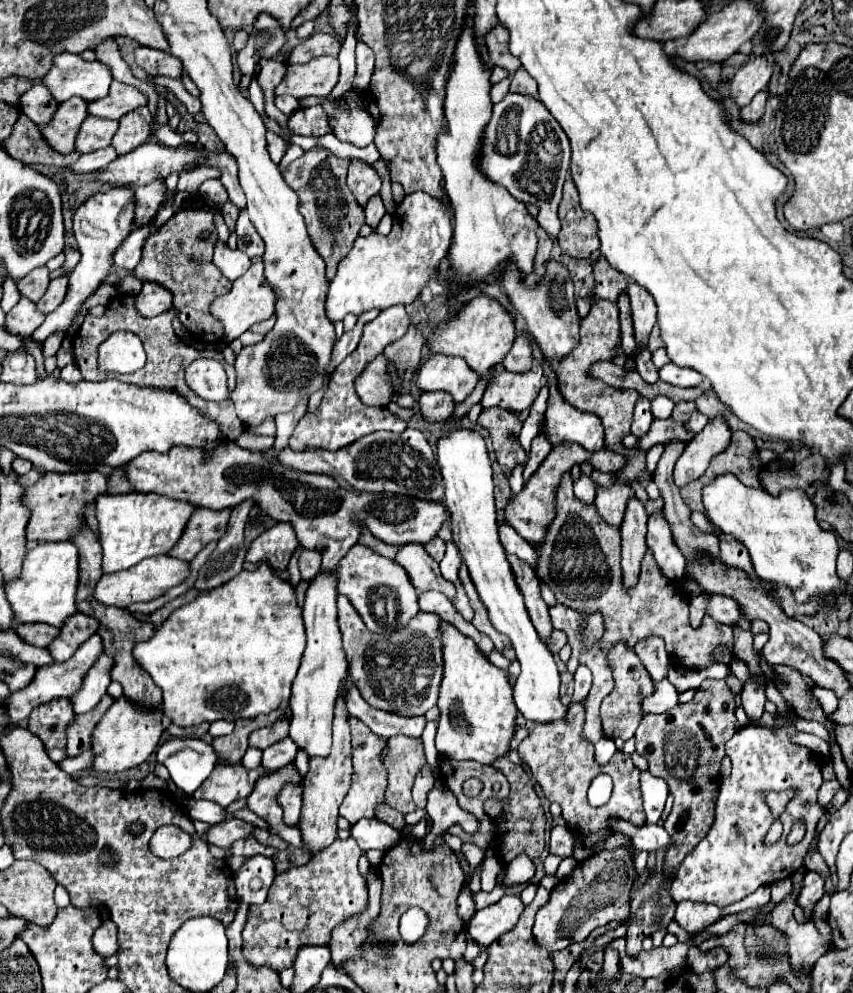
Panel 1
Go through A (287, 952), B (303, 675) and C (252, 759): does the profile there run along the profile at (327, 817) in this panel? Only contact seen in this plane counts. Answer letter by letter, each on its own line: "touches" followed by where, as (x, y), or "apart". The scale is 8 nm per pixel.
A: touches (324, 849)
B: touches (332, 732)
C: apart

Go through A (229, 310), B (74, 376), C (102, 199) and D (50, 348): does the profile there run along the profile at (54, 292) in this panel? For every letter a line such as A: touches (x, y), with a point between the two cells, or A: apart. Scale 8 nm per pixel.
A: apart
B: apart
C: touches (64, 297)
D: apart

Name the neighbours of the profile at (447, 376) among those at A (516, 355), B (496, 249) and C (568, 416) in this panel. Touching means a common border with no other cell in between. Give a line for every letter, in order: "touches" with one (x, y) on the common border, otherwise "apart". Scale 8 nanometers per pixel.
A: apart
B: apart
C: apart

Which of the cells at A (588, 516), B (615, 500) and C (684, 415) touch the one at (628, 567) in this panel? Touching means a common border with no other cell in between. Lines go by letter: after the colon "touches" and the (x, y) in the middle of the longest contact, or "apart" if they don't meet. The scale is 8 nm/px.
A: touches (621, 565)
B: touches (625, 510)
C: apart

